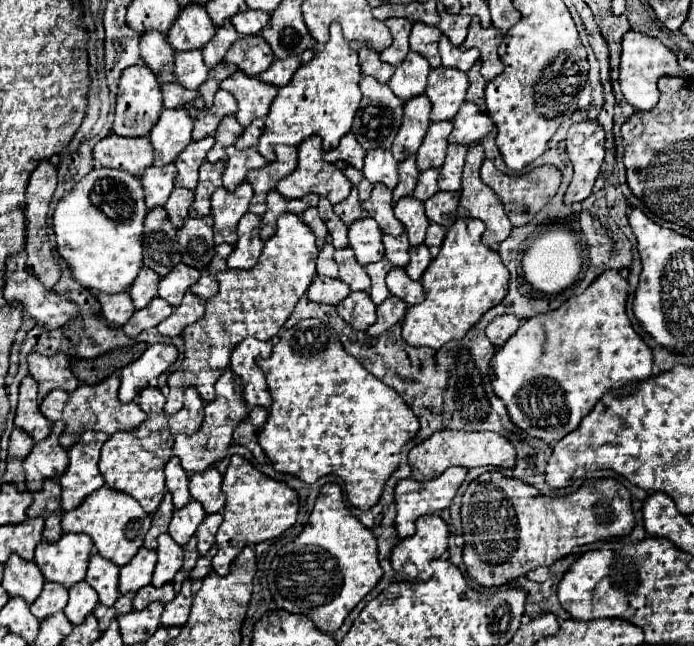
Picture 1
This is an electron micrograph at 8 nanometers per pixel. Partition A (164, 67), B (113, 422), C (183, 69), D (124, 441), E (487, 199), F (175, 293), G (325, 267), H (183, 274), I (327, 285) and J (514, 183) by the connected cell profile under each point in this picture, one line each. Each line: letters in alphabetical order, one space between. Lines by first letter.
A
B
C
D
E
F H
G
I
J

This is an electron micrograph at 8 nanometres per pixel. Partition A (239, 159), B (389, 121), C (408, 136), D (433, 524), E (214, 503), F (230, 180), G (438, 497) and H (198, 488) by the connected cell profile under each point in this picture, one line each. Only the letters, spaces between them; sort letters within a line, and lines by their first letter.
A F
B
C
D
E H
G

